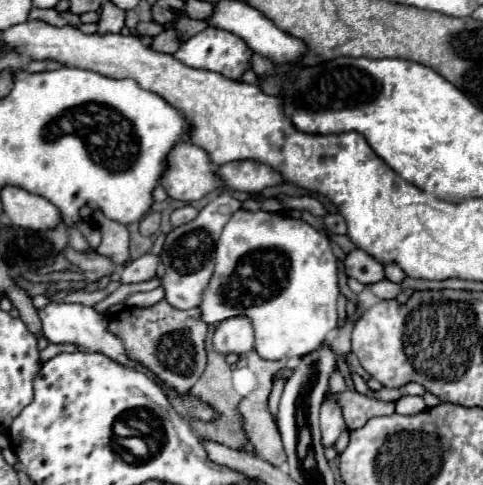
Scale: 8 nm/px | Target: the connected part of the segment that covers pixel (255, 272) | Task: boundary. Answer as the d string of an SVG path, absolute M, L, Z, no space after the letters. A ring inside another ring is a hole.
M239 209L231 215L217 243L217 261L213 279L203 295L203 321L217 325L227 317L247 315L255 329L255 351L263 359L297 359L315 351L325 337L337 327L337 257L323 233L313 229L303 219L285 217L271 211ZM239 271L249 271L247 283Z

